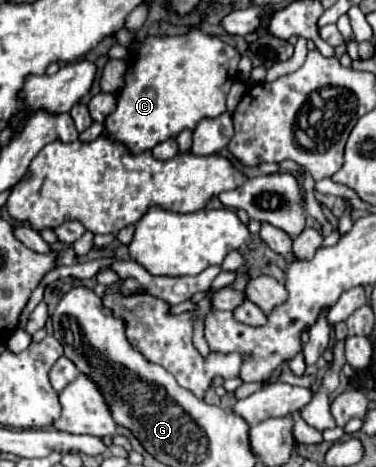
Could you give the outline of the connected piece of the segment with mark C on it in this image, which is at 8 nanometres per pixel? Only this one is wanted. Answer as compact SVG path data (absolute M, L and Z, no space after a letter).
M199 29L187 35L145 37L123 75L123 87L115 95L117 103L113 113L105 119L103 137L125 145L129 153L137 155L179 135L183 129L193 131L205 117L219 117L225 113L229 87L237 81L237 63L239 53L231 45Z

